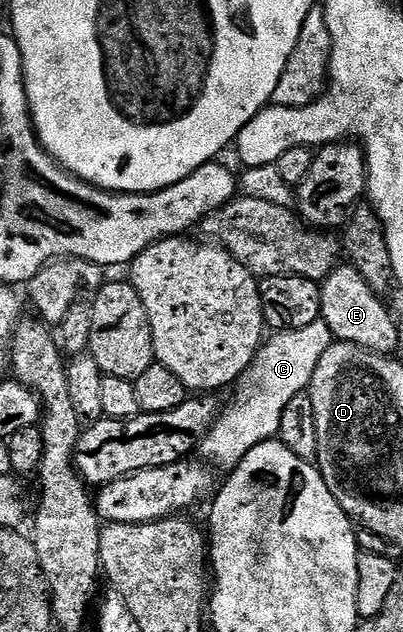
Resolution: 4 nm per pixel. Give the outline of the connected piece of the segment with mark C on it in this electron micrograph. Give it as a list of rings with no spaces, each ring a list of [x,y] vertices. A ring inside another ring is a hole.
[[[321,319],[308,327],[283,329],[273,336],[259,349],[250,368],[241,378],[234,402],[219,412],[214,426],[203,439],[200,446],[203,462],[211,466],[219,465],[223,471],[229,471],[242,462],[252,447],[275,440],[280,431],[284,407],[288,407],[296,395],[309,390],[312,375],[316,375],[316,363],[320,363],[320,355],[324,355],[332,343],[330,328]]]

